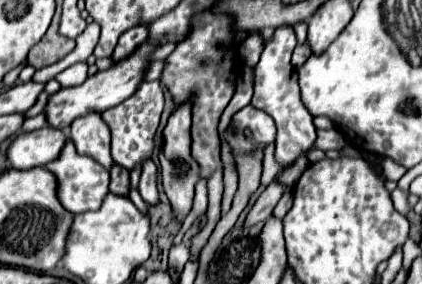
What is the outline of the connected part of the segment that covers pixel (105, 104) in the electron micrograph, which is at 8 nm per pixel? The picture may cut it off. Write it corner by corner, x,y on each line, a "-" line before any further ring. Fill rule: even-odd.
144,41
142,47
138,47
132,55
128,55
128,59
122,59
120,63
114,63
110,69
98,71
94,77
88,77
82,85
76,87
66,87
60,89
56,95
50,97
48,107
46,107
46,115
48,115
48,123
50,127
68,131
70,123
78,117
82,117
88,111
106,111
108,107
114,107
118,103
122,103
124,99
128,99
128,95
136,93
136,87
140,87
140,83
144,81
146,69
152,63
152,53
156,49
160,49
160,41

